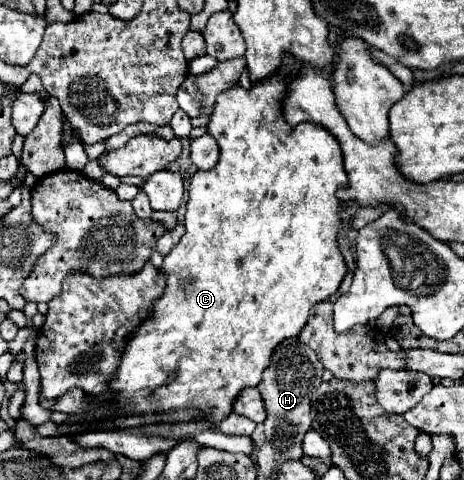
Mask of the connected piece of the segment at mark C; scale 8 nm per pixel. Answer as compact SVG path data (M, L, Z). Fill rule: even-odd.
M286 55L286 59L284 59L284 67L276 73L276 75L272 75L270 79L266 79L266 81L262 81L262 83L256 83L256 85L252 85L252 89L250 91L246 91L246 89L242 89L240 85L234 85L230 91L224 91L220 97L218 97L218 103L216 103L216 109L214 109L214 113L210 115L210 123L208 123L208 133L216 139L216 143L218 143L218 147L220 147L220 159L218 159L218 163L216 163L216 167L214 169L210 169L210 171L196 171L194 175L192 175L192 181L190 181L190 199L188 199L188 207L186 207L186 221L184 221L184 227L186 227L186 235L180 239L180 243L164 257L164 265L162 265L162 275L166 277L166 289L164 289L164 295L158 299L158 301L154 301L154 307L152 307L152 313L150 313L150 319L146 319L146 321L142 321L142 327L138 327L136 331L134 331L134 335L128 339L128 343L124 345L124 351L122 351L122 361L120 361L120 365L118 365L118 371L116 371L116 379L112 379L110 381L110 385L108 385L108 391L104 393L104 395L98 395L98 397L90 397L88 401L90 401L90 405L94 407L94 409L98 409L98 411L90 411L90 413L82 413L82 415L78 415L78 421L64 421L64 423L78 423L78 425L86 425L86 429L84 431L80 431L80 433L86 433L86 431L110 431L110 429L130 429L130 427L144 427L144 425L154 425L154 423L190 423L190 421L208 421L208 423L212 423L212 425L216 425L216 423L220 423L222 419L226 419L226 415L230 415L232 413L232 403L234 403L234 399L240 395L240 391L242 389L246 389L246 387L258 387L258 383L262 381L262 373L264 373L264 369L270 365L270 361L272 361L272 353L274 353L274 347L278 345L278 343L282 343L284 339L288 339L288 337L296 337L302 329L304 329L304 325L306 325L306 321L308 321L308 315L310 315L310 309L316 305L316 303L320 303L320 301L326 301L330 295L334 295L336 291L338 291L338 287L340 287L340 283L342 283L342 279L344 279L344 275L346 275L346 263L344 263L344 257L342 257L342 253L340 253L340 249L338 249L338 243L336 243L336 235L338 235L338 231L340 231L340 221L338 221L338 215L340 215L340 211L342 211L342 203L338 201L338 197L336 197L336 191L338 191L338 187L344 187L346 183L348 183L348 177L346 177L346 173L344 173L344 163L342 163L342 151L340 151L340 147L338 147L338 141L326 131L326 129L322 129L322 127L318 127L318 125L314 125L314 123L300 123L296 129L290 129L290 125L286 125L286 121L282 119L282 95L286 93L286 87L288 87L288 81L294 77L294 73L300 69L300 65L290 57L290 55Z

